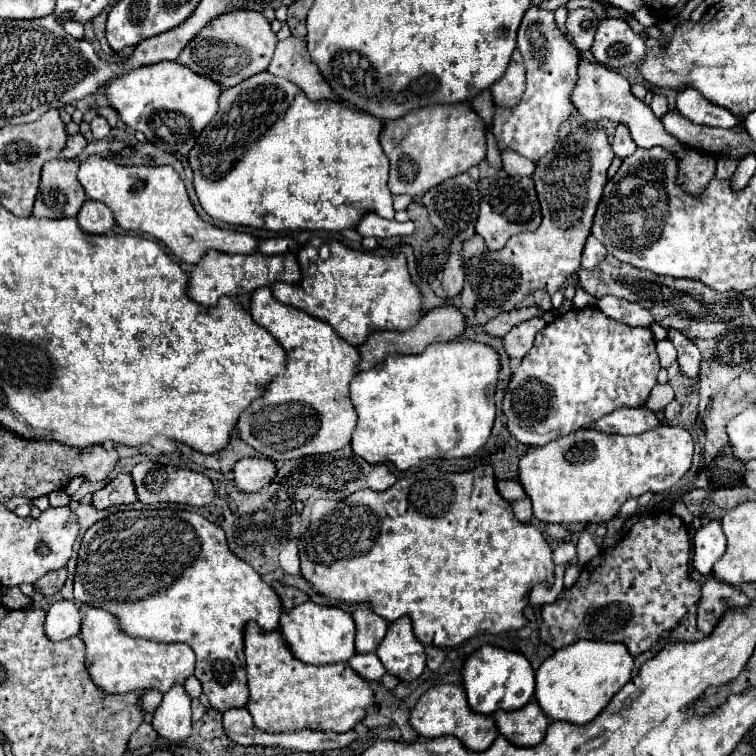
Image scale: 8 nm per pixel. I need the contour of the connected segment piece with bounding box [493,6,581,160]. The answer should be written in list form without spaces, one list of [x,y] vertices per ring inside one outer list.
[[[539,6],[527,8],[519,26],[517,48],[521,50],[527,66],[527,90],[515,108],[495,108],[493,134],[501,150],[511,148],[525,158],[537,160],[549,152],[551,146],[555,146],[559,126],[569,120],[569,112],[573,108],[571,90],[575,86],[575,66],[579,64],[581,54],[571,42],[563,38],[555,24],[553,12]]]

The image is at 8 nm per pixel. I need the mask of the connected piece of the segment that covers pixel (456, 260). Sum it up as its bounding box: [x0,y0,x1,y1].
[443,254,465,298]

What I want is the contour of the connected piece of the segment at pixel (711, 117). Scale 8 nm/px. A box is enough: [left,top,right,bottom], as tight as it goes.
[677,88,743,126]

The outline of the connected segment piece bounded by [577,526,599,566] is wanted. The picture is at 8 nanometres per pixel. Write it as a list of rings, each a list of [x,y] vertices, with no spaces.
[[[587,526],[581,530],[579,534],[579,542],[577,542],[577,554],[579,554],[579,564],[587,564],[591,560],[591,556],[595,556],[599,552],[597,542],[593,540],[593,536],[587,532]]]

